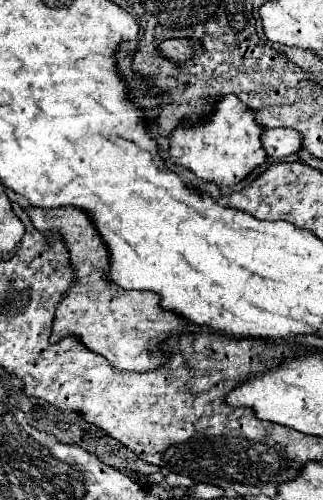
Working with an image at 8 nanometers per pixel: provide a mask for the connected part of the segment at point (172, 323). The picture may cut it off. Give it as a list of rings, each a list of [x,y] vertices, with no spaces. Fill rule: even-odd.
[[[75,206],[49,210],[33,208],[29,216],[37,230],[57,230],[63,236],[63,242],[69,248],[71,266],[77,274],[77,282],[57,308],[51,342],[57,342],[67,334],[75,334],[89,350],[105,356],[115,370],[145,372],[155,370],[169,360],[173,354],[165,352],[163,344],[173,334],[185,332],[191,322],[171,310],[165,310],[159,304],[159,294],[151,290],[125,290],[109,280],[109,248],[93,226],[91,216]]]

